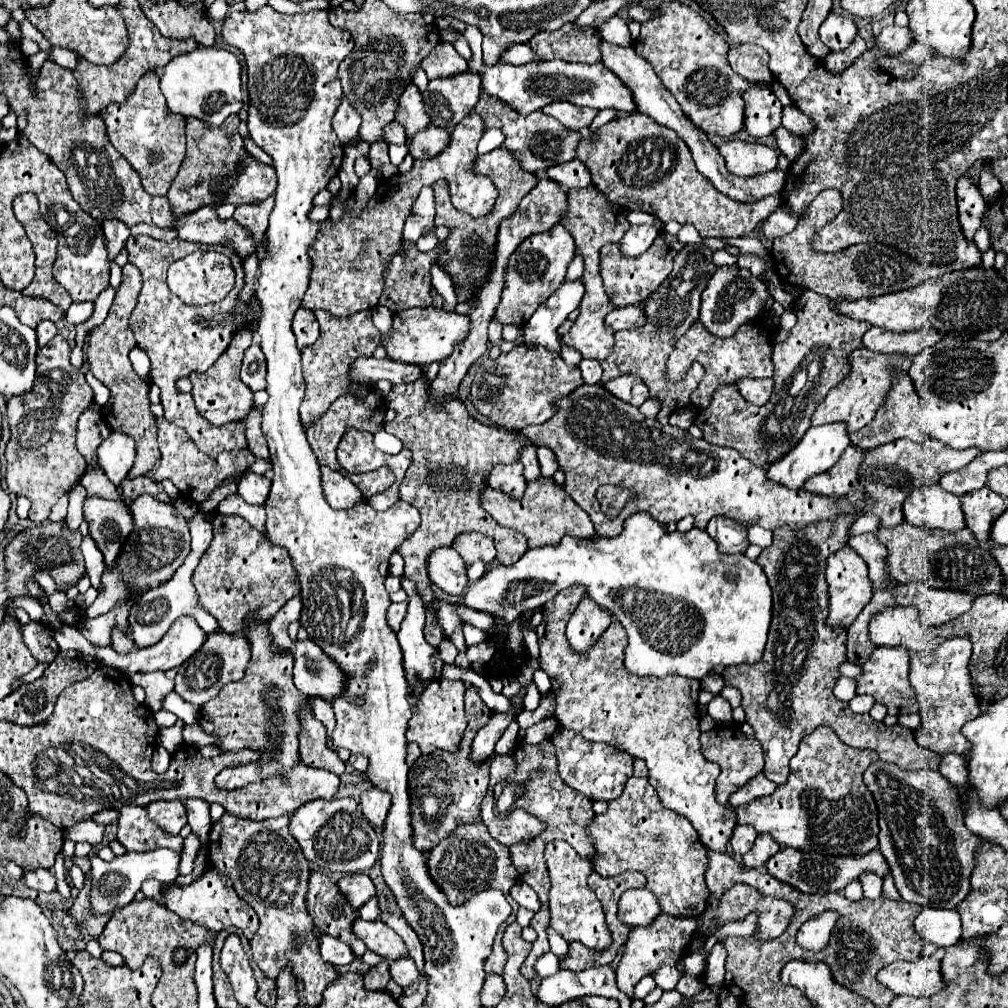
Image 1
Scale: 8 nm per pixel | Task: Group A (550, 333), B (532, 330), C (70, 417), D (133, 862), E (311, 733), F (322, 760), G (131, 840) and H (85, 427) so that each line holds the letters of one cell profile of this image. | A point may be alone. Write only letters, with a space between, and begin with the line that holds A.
A B
C
D
E F
G
H

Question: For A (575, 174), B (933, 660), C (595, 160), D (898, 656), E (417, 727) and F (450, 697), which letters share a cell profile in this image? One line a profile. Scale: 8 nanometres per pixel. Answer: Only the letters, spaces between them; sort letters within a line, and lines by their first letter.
A
B
C
D
E F

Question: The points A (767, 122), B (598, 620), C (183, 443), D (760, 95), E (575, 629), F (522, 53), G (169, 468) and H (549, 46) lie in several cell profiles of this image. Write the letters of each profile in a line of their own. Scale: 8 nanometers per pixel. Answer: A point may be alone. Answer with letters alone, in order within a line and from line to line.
A D
B E
C G
F
H

